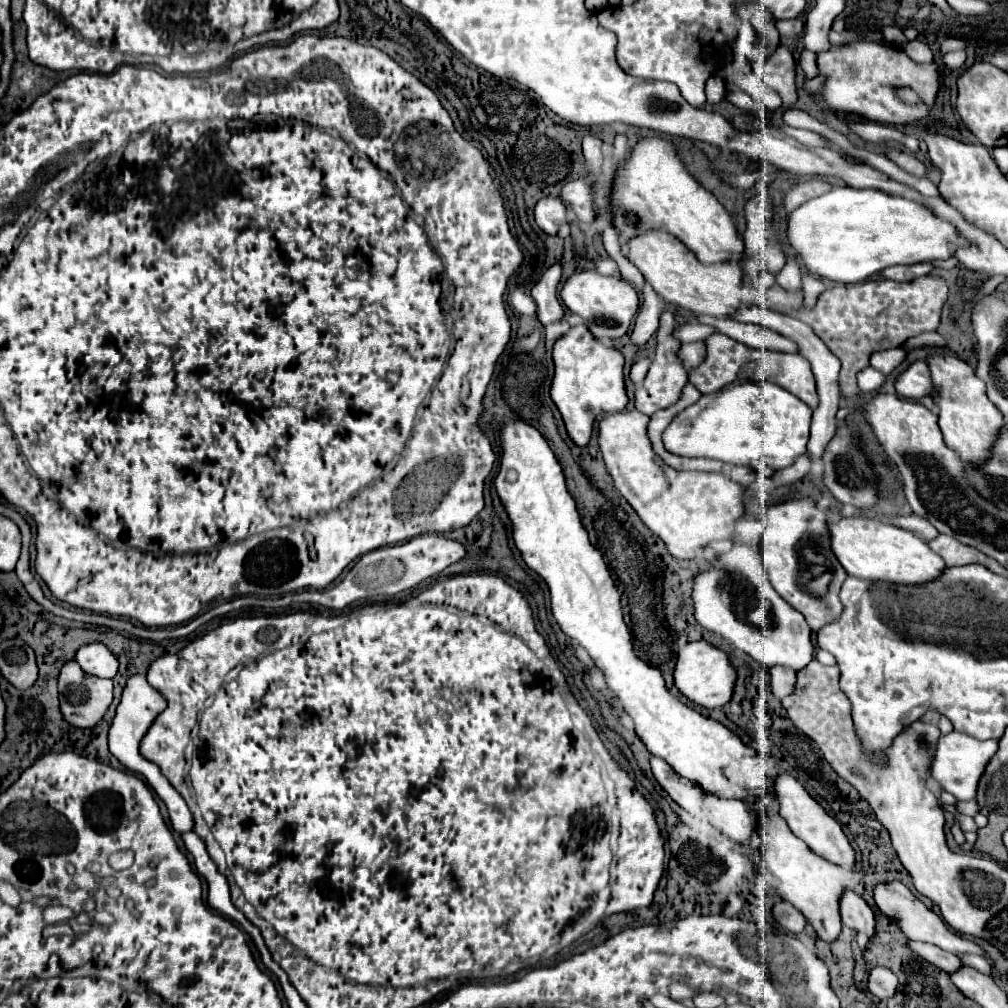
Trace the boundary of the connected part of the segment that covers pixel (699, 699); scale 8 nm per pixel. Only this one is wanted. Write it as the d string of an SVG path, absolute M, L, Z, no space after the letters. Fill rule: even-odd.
M694 641L694 643L686 643L678 651L674 681L676 681L676 687L690 701L694 701L706 709L714 709L714 707L722 707L730 701L730 697L734 693L734 683L736 683L736 671L732 667L728 655L722 649L714 647L708 641Z

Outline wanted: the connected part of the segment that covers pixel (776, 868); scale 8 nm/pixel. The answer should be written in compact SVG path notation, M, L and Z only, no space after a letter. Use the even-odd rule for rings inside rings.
M768 787L762 791L758 801L752 805L754 813L758 815L758 835L764 841L764 865L768 871L778 879L778 891L786 901L790 901L794 907L804 911L808 923L812 923L818 939L832 943L842 931L840 923L840 911L838 911L838 901L840 901L840 891L844 887L856 885L864 876L863 869L860 873L854 873L850 869L838 867L826 859L820 859L804 841L800 841L788 827L788 823L780 817L778 807L776 807L776 793Z

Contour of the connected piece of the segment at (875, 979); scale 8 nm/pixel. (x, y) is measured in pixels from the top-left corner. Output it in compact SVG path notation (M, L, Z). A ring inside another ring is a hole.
M874 967L870 971L868 991L876 1001L886 1001L888 997L892 997L896 987L898 987L898 977L888 967Z

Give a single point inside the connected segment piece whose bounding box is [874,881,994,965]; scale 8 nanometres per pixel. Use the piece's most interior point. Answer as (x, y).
(895, 900)

